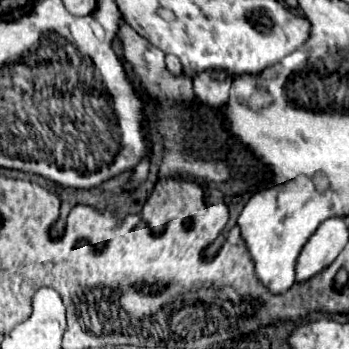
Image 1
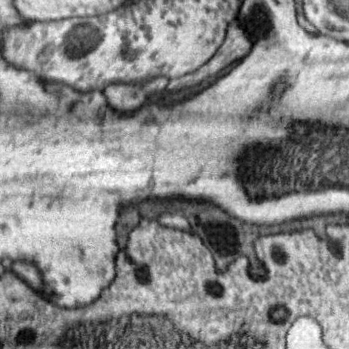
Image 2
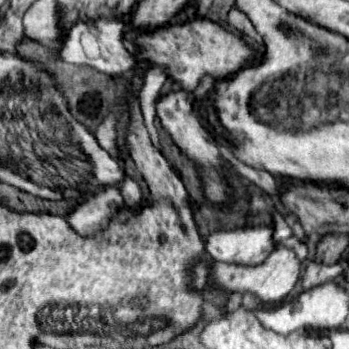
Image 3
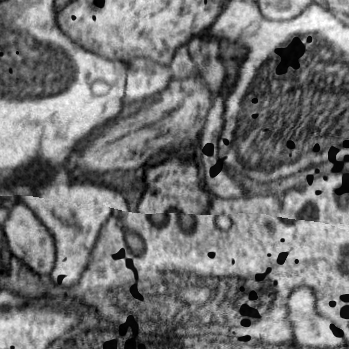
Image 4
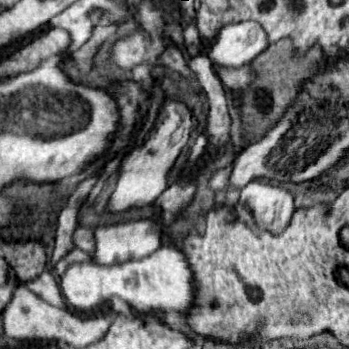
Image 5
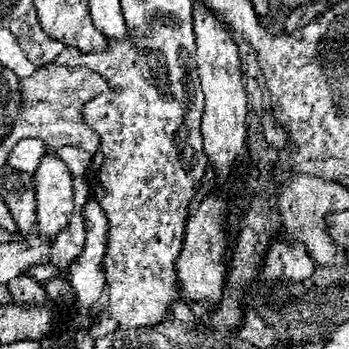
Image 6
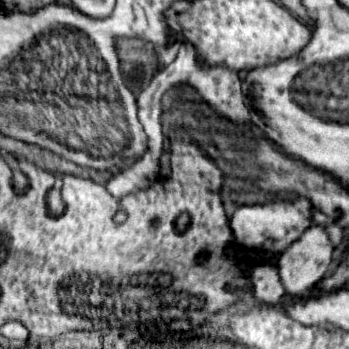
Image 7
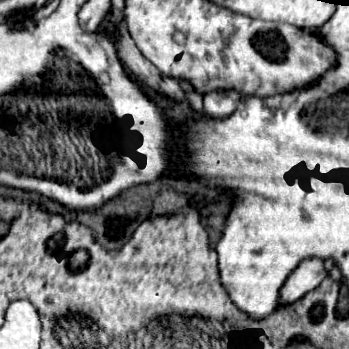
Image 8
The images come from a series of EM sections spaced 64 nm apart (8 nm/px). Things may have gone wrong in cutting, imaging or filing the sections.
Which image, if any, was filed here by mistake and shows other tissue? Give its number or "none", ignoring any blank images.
6

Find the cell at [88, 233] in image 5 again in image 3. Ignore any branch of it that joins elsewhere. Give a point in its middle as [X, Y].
[282, 230]

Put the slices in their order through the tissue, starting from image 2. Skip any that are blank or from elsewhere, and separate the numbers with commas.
2, 8, 1, 4, 7, 3, 5

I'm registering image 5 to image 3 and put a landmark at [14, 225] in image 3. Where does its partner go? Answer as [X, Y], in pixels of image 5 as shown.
[336, 209]

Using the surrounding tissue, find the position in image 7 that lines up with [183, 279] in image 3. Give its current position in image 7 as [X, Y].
[201, 257]

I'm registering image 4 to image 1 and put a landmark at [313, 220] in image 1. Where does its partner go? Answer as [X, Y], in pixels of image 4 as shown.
[38, 210]

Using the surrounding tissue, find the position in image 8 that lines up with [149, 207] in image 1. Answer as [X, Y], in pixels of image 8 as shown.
[148, 223]

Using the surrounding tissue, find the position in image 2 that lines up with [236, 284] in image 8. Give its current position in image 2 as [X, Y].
[96, 281]

